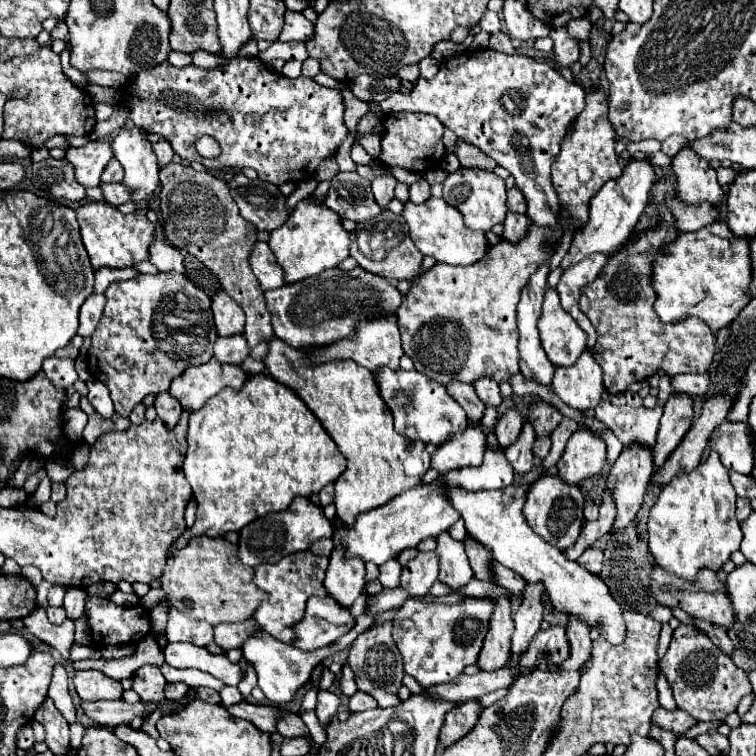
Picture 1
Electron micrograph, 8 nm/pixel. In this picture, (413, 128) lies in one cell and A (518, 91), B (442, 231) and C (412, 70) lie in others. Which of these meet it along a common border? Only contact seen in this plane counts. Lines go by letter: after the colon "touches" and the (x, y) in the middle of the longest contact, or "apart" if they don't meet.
A: touches (418, 112)
B: apart
C: apart

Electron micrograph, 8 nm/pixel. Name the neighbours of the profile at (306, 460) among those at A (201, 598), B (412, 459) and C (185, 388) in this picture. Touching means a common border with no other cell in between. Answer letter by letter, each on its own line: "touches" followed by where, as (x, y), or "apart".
A: touches (193, 537)
B: touches (316, 419)
C: touches (220, 391)

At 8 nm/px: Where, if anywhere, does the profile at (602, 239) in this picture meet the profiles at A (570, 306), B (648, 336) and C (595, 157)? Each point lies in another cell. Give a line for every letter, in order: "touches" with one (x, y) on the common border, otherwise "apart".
A: touches (588, 256)
B: touches (651, 189)
C: touches (596, 193)

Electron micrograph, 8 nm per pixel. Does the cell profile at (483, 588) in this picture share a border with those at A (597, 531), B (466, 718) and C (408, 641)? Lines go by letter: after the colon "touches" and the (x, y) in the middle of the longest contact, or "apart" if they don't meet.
A: apart
B: apart
C: touches (478, 597)

